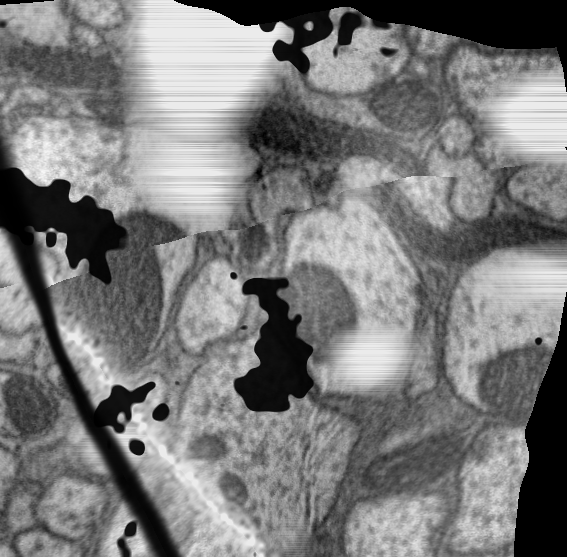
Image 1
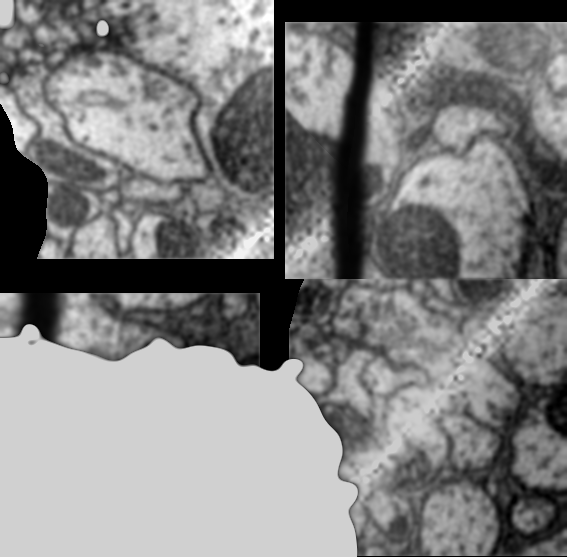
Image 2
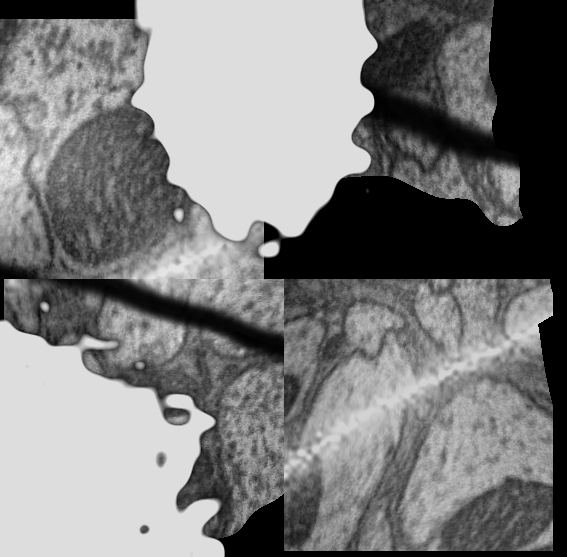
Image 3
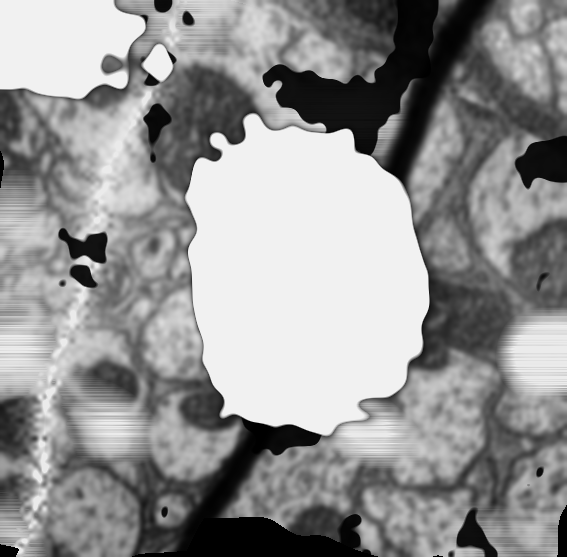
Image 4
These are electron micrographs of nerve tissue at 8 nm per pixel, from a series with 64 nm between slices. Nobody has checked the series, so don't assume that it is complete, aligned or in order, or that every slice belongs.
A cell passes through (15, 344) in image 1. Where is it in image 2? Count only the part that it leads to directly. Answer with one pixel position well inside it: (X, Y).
(139, 188)

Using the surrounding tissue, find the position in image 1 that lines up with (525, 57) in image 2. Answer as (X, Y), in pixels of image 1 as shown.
(416, 116)

